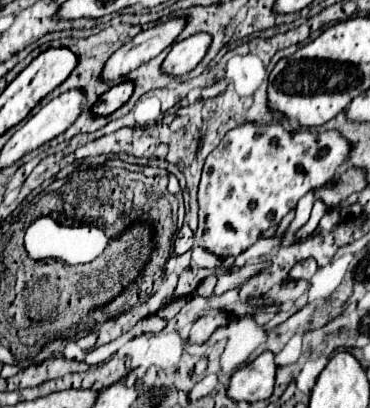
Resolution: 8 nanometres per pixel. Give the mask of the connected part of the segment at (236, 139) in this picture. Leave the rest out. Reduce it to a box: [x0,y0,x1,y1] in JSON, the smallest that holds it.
[195,123,349,257]

